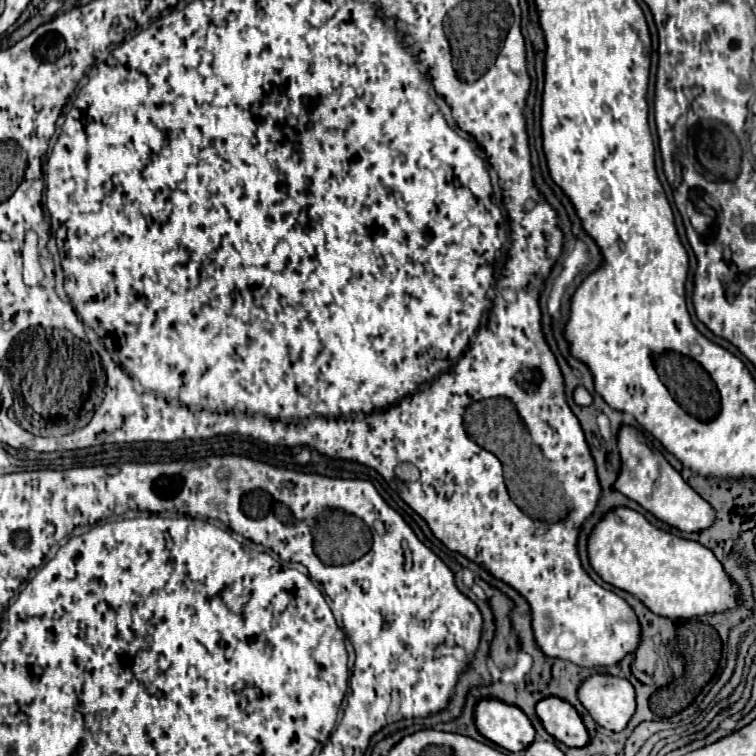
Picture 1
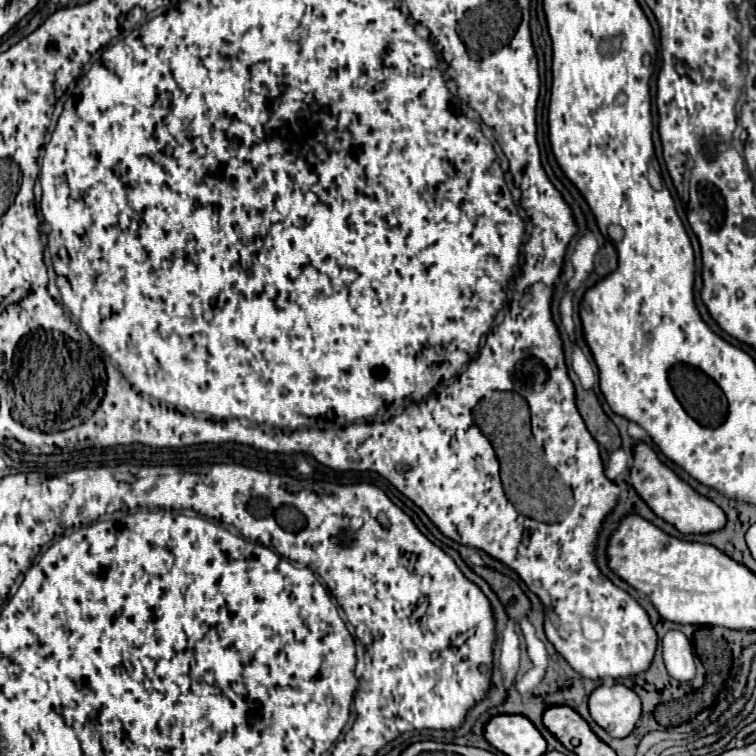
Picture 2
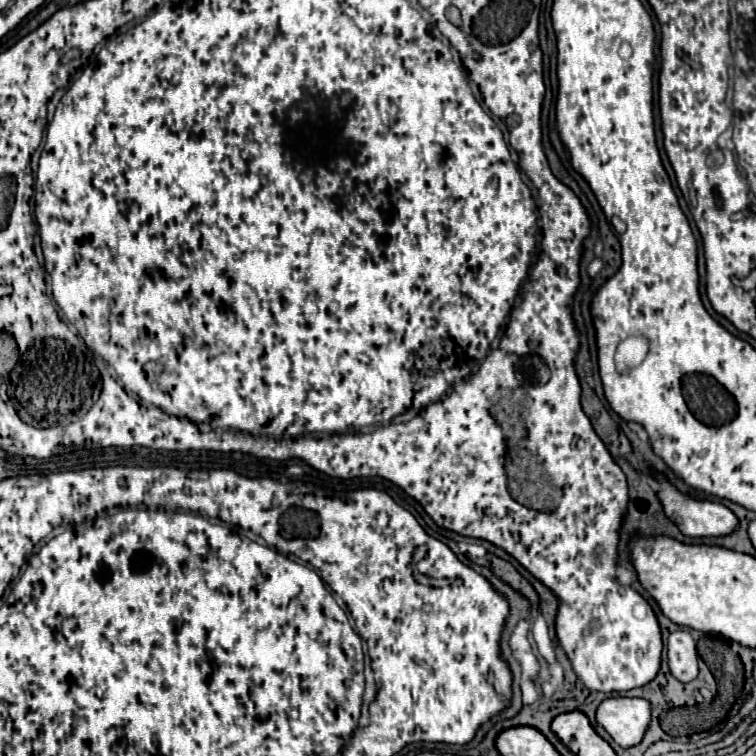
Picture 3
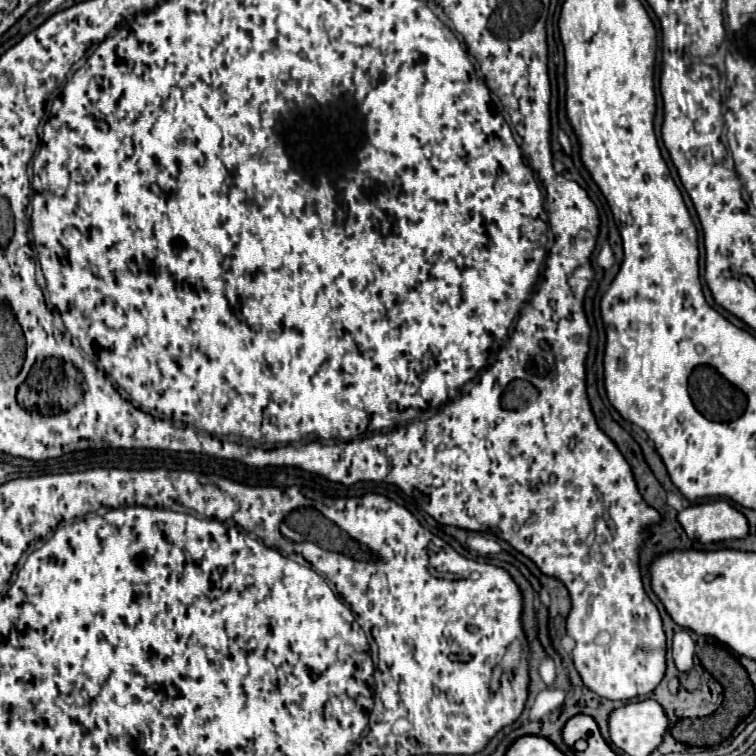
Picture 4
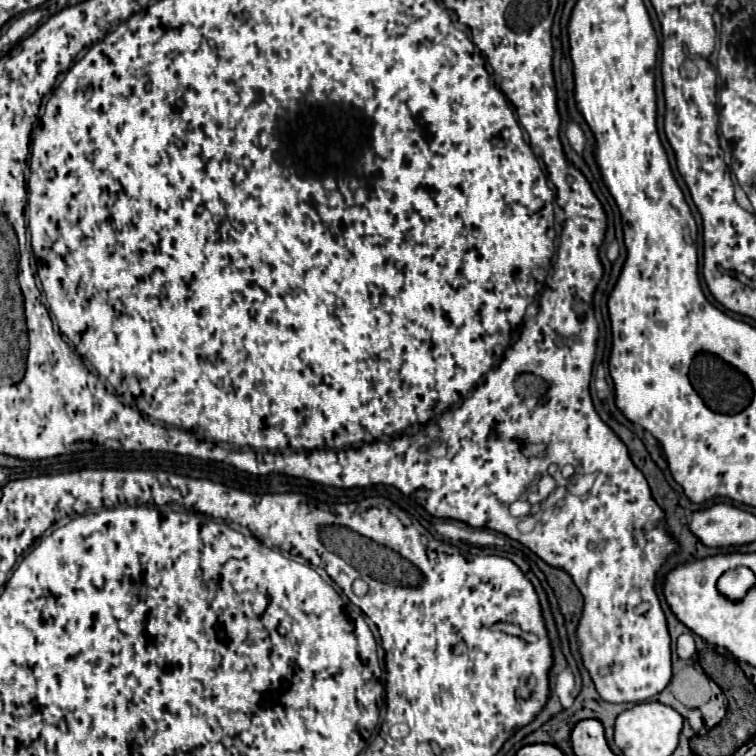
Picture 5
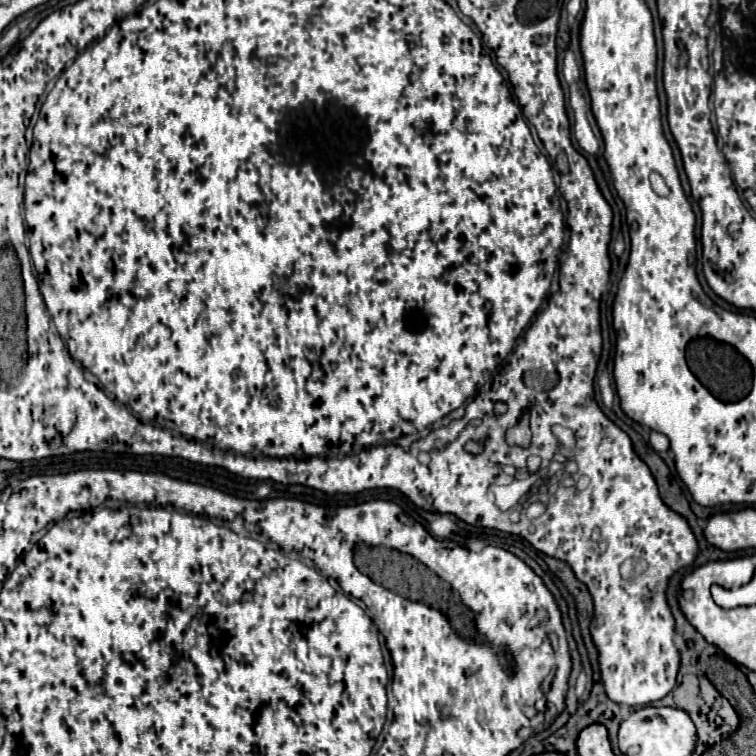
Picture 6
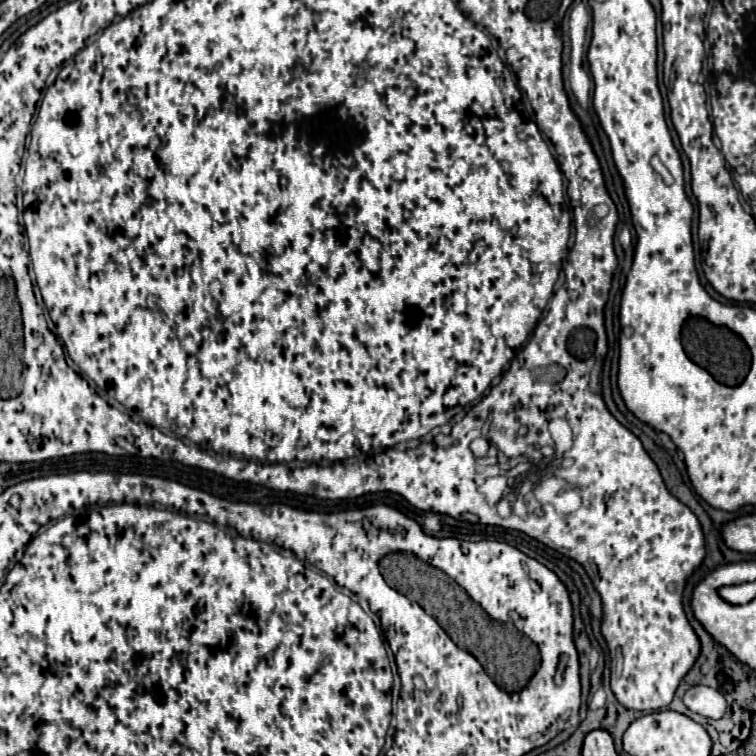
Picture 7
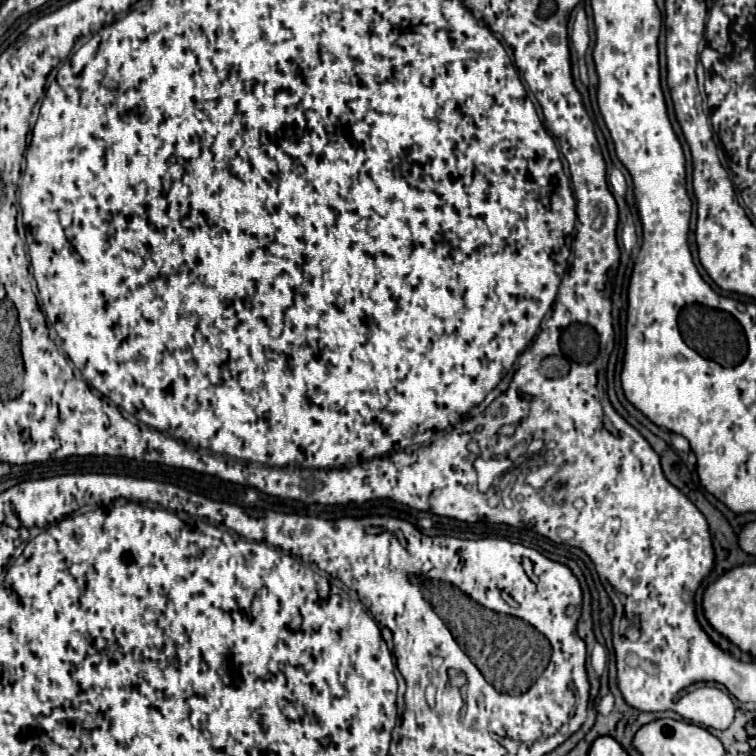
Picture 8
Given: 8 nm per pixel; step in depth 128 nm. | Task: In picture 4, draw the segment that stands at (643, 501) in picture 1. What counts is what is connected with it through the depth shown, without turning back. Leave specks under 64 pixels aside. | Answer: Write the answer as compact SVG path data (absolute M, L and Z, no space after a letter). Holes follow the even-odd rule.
M724 500L684 508L678 514L678 522L690 540L698 540L702 544L746 538L750 530L746 516Z

